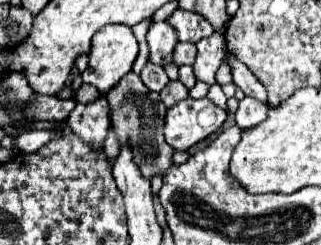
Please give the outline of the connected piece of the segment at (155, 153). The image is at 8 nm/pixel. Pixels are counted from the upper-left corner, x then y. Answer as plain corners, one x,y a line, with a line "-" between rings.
128,72
110,92
106,92
108,108
110,108
110,122
112,130
118,136
120,146
130,146
134,164
142,172
144,178
152,178
156,174
164,174
172,164
174,148
164,142
164,122
166,122
166,106
160,100
158,92
148,90
140,76
134,72

